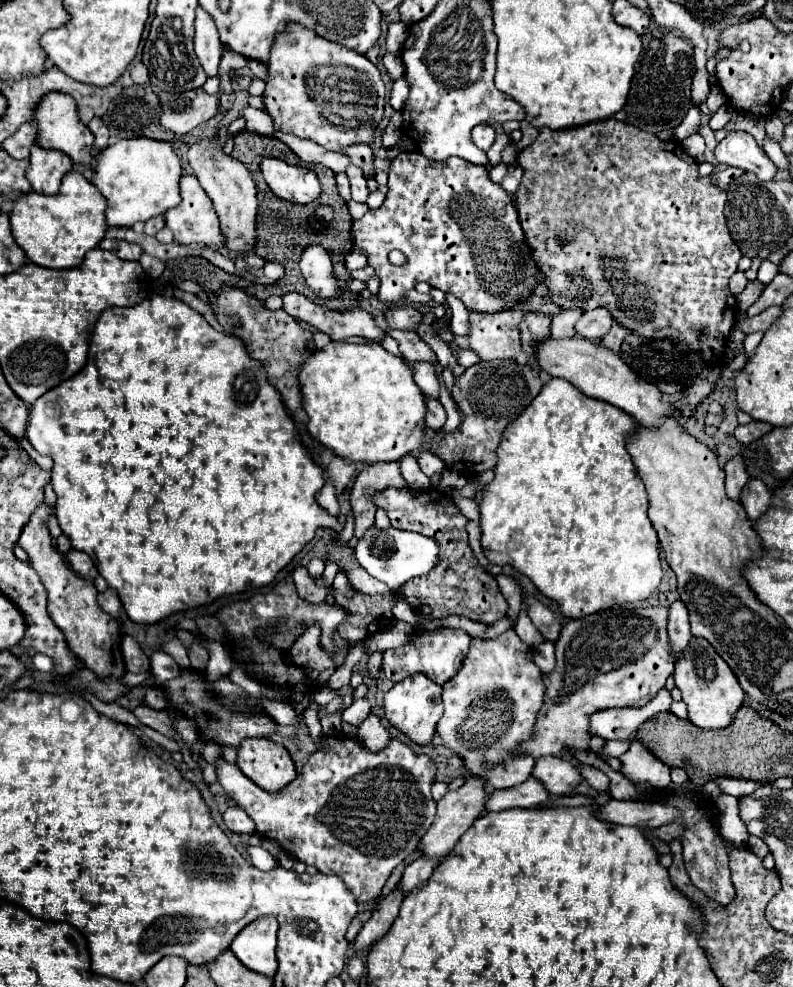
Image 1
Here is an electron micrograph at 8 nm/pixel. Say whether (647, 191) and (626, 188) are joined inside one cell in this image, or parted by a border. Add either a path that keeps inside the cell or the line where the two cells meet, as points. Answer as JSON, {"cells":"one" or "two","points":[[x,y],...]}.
{"cells":"one","points":[[636,188]]}

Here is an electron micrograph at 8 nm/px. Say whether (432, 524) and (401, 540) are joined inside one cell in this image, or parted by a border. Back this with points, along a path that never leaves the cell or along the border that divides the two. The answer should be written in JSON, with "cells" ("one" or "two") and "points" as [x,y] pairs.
{"cells":"two","points":[[392,526],[398,528],[398,530],[423,534],[428,536],[428,538],[433,538],[439,544],[439,556],[436,560],[435,568],[432,569]]}

